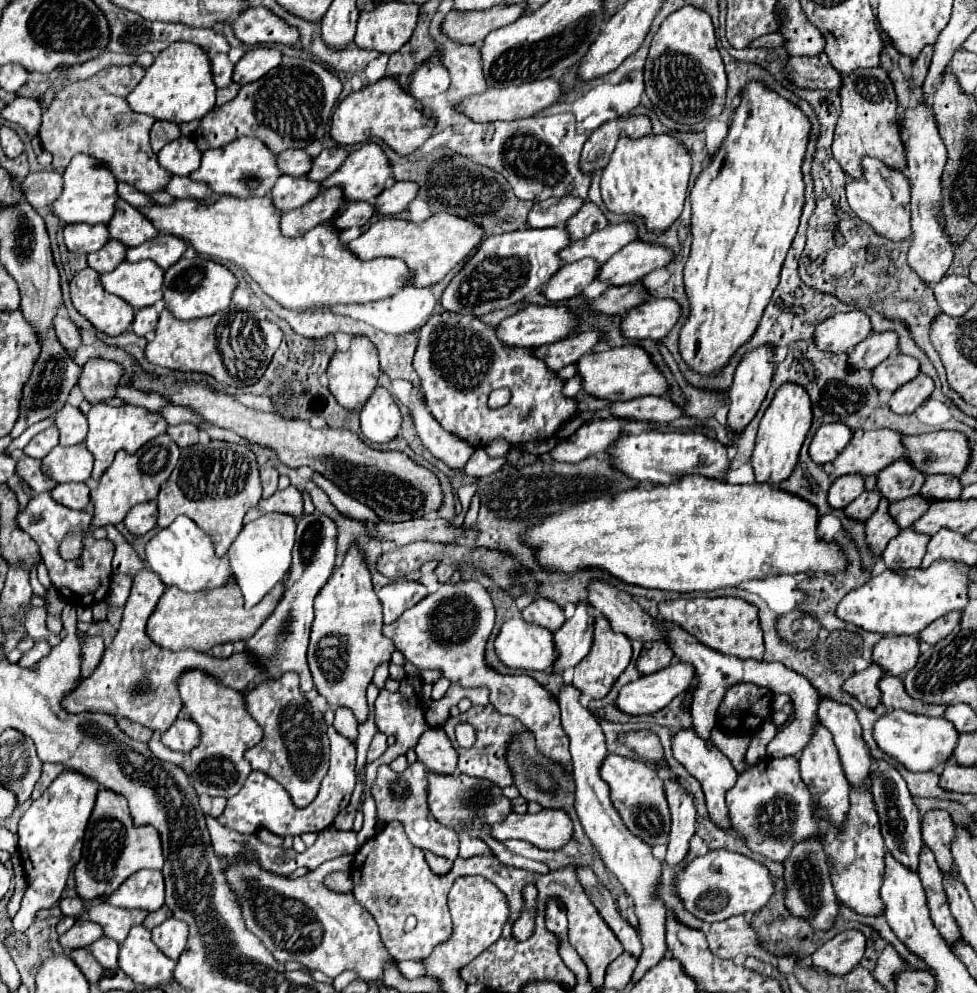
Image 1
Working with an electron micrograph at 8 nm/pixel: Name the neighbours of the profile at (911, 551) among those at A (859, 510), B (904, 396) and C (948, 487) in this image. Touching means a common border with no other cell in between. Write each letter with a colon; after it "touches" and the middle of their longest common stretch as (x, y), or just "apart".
A: apart
B: apart
C: apart

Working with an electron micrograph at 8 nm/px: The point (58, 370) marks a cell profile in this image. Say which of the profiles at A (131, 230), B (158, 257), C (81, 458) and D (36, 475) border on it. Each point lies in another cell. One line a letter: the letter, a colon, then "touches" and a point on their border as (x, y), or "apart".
A: apart
B: apart
C: apart
D: apart

